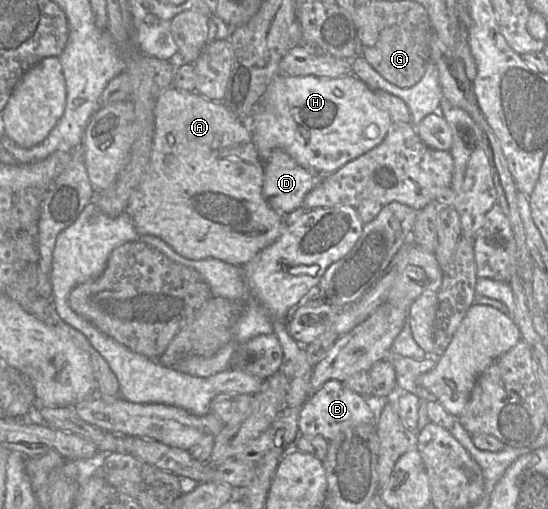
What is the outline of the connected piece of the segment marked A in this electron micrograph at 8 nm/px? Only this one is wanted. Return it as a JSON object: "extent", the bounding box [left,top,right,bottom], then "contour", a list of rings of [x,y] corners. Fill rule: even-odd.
{"extent":[124,86,285,266],"contour":[[[174,86],[164,90],[157,98],[155,109],[155,134],[151,150],[150,161],[146,172],[132,196],[124,212],[131,218],[137,232],[141,235],[153,235],[161,238],[180,255],[193,259],[218,259],[234,266],[244,266],[259,251],[276,241],[285,228],[284,217],[275,211],[267,202],[263,194],[264,162],[261,160],[249,131],[222,102],[206,99],[201,94],[180,91]]]}

